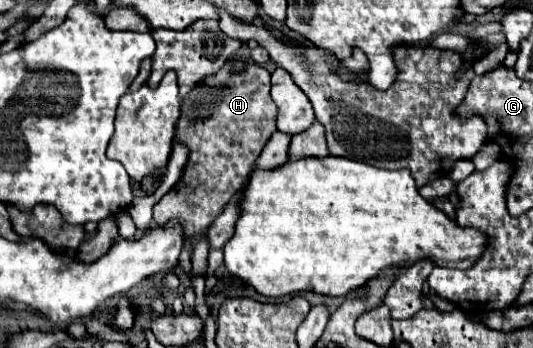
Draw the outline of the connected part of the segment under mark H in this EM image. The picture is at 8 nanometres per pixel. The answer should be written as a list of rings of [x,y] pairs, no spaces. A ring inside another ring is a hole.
[[[227,60],[217,74],[207,76],[203,82],[193,86],[189,94],[185,94],[185,98],[181,100],[181,116],[175,126],[175,142],[187,146],[189,156],[177,184],[167,194],[163,194],[161,200],[153,206],[153,220],[157,226],[163,226],[165,222],[175,218],[181,222],[185,238],[199,240],[207,232],[211,222],[223,212],[227,202],[241,190],[263,146],[277,130],[275,126],[277,106],[269,94],[271,90],[269,80],[271,80],[271,72],[251,60],[247,60],[245,68],[239,72],[233,70],[233,60]]]

